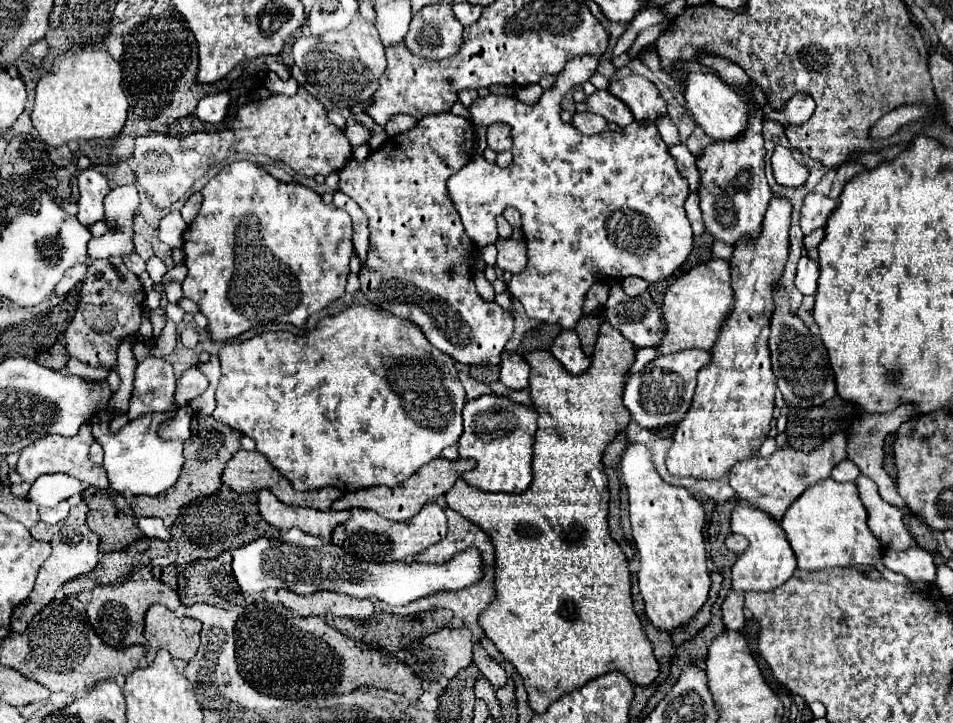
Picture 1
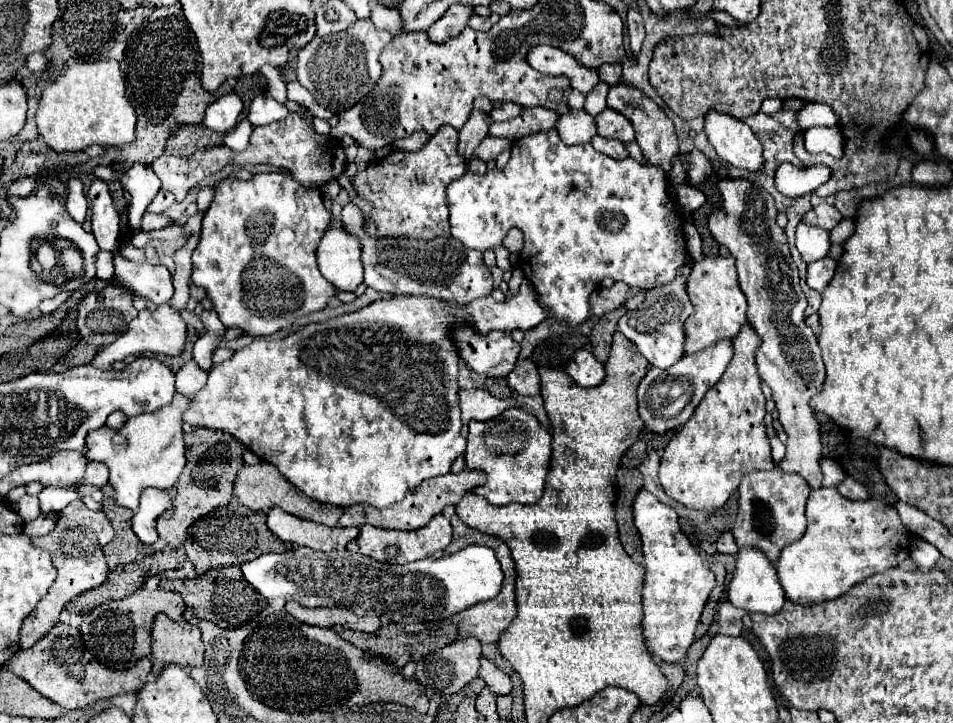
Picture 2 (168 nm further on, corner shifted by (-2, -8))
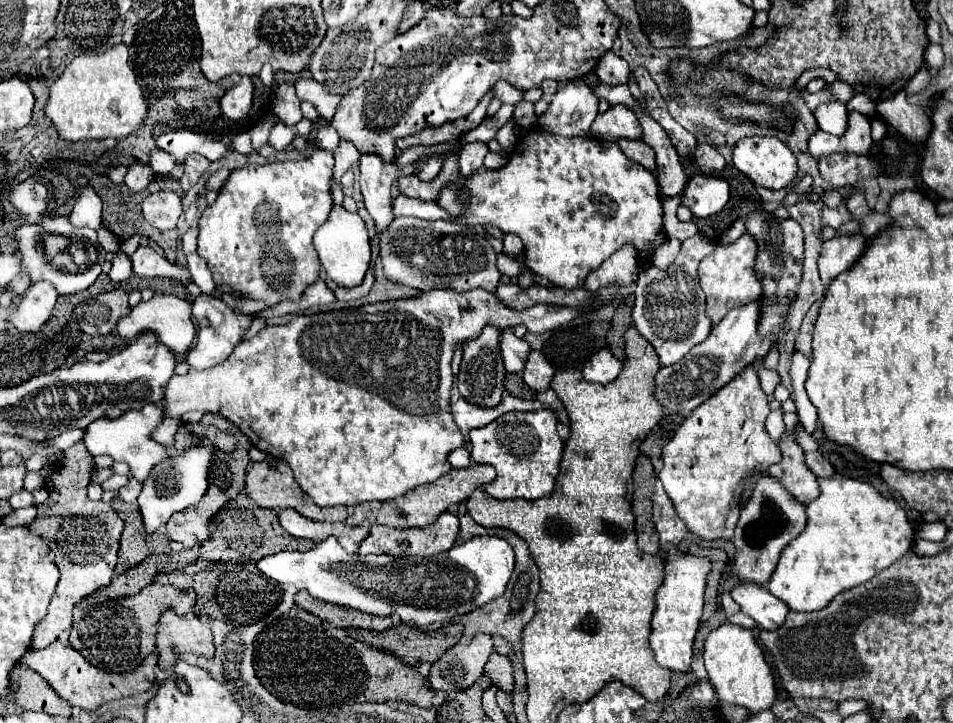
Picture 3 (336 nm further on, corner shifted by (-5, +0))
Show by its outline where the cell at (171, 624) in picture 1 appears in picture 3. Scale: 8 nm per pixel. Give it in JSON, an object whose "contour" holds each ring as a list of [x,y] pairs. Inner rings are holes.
{"contour":[[[172,609],[162,613],[158,621],[158,667],[170,669],[180,655],[198,653],[204,657],[214,655],[210,625],[198,615],[176,615]]]}

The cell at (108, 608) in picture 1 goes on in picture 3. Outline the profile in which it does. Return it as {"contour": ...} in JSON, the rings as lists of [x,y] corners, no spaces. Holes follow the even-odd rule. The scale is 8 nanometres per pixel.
{"contour":[[[154,581],[134,597],[122,597],[118,601],[104,601],[102,605],[94,605],[94,613],[98,617],[94,617],[92,623],[88,621],[88,617],[72,623],[70,645],[78,649],[92,665],[104,671],[132,671],[144,661],[146,655],[156,651],[156,623],[162,611],[174,609],[176,615],[184,615],[192,611],[194,603],[194,589],[176,589],[172,585],[160,585]]]}

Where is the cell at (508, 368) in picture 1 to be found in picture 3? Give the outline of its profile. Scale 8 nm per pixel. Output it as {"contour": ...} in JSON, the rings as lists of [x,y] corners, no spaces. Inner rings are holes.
{"contour":[[[530,351],[530,357],[522,371],[524,383],[534,391],[546,391],[550,387],[552,375],[554,367],[544,359],[544,355],[540,351]]]}

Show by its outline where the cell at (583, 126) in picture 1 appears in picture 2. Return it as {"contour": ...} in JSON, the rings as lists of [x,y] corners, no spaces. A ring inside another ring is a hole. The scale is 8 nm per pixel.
{"contour":[[[597,135],[597,137],[591,141],[591,145],[593,145],[597,151],[601,151],[601,153],[613,157],[613,159],[625,159],[625,157],[629,157],[629,151],[625,149],[625,145],[619,143],[619,141],[615,141],[615,139],[603,139],[603,137]]]}

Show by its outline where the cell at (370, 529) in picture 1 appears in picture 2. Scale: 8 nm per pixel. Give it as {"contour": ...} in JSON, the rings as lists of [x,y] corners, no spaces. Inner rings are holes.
{"contour":[[[435,515],[429,521],[429,525],[421,527],[417,531],[383,531],[383,529],[375,529],[371,525],[363,525],[359,537],[351,545],[347,545],[347,549],[355,551],[355,553],[363,553],[363,555],[373,557],[383,563],[405,565],[405,563],[425,559],[425,557],[433,555],[435,551],[443,551],[451,543],[451,537],[453,537],[453,533],[451,533],[449,519],[445,519],[443,515]]]}

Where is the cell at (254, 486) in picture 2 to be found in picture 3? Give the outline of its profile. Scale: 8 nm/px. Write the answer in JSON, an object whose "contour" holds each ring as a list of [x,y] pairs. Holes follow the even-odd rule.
{"contour":[[[266,457],[264,461],[260,463],[252,463],[248,473],[246,473],[246,493],[250,499],[254,499],[260,507],[266,507],[266,509],[296,509],[300,515],[308,517],[308,519],[314,519],[314,521],[340,521],[344,523],[346,517],[348,517],[348,509],[338,505],[338,507],[318,507],[314,505],[312,497],[306,495],[298,485],[296,485],[296,479],[290,471],[290,467],[286,465],[286,461],[282,459],[276,459],[276,457]]]}

